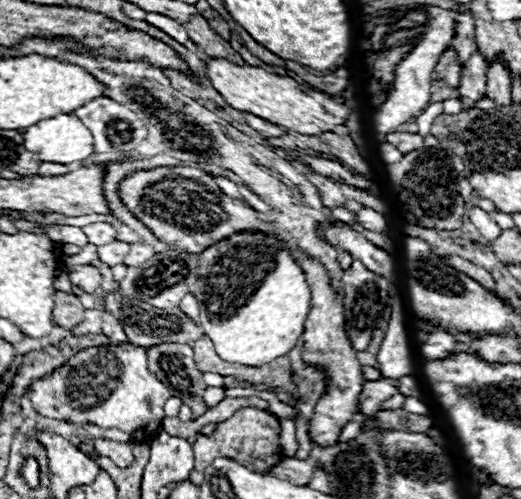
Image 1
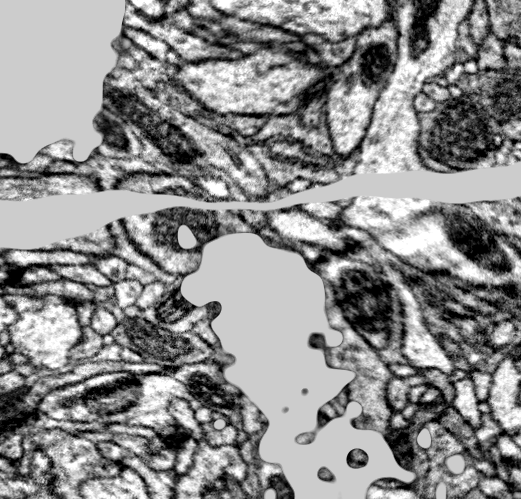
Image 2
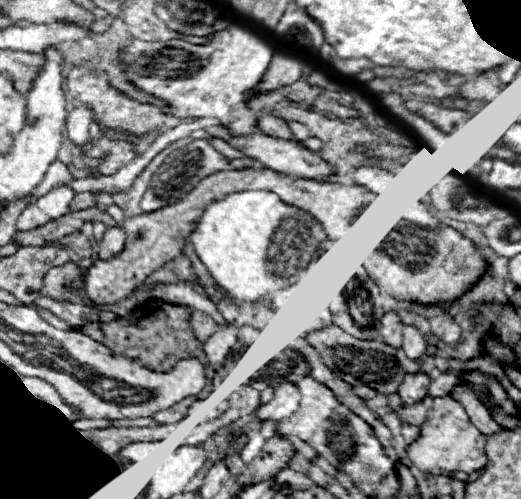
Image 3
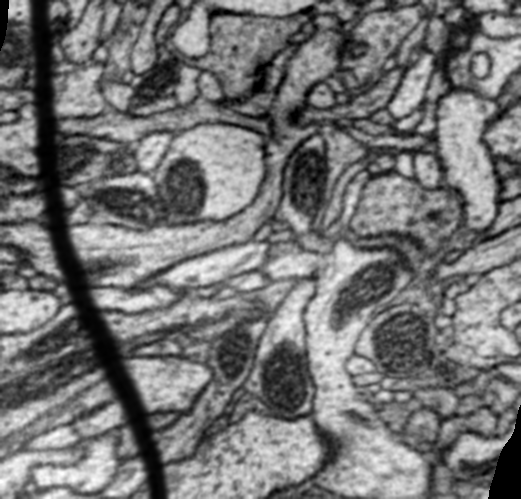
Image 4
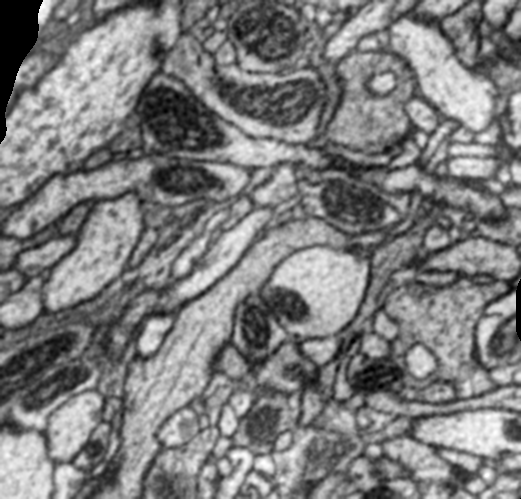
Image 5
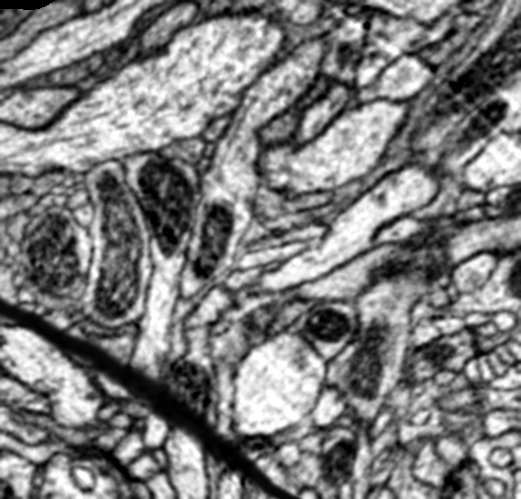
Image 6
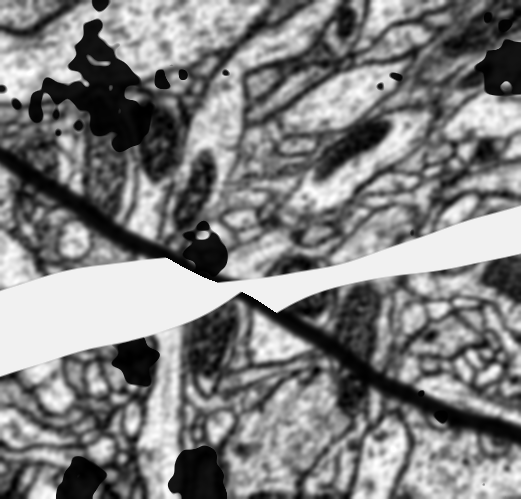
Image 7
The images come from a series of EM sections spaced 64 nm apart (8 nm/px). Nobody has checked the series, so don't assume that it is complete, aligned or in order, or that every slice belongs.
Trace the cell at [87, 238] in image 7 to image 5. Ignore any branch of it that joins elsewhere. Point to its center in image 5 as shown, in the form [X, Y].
[384, 83]

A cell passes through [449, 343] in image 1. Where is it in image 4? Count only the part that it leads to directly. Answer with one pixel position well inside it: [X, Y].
[429, 172]

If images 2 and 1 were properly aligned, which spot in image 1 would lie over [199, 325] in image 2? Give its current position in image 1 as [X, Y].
[187, 304]

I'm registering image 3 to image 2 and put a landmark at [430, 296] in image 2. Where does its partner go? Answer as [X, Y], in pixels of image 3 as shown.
[150, 130]

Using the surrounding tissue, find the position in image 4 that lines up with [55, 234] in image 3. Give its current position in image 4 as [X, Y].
[384, 79]

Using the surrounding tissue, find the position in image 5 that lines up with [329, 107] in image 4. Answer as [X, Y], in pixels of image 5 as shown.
[429, 222]

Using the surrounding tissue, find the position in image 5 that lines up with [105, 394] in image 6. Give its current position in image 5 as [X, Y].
[441, 112]

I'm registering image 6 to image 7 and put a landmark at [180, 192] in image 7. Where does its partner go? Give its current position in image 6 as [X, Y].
[192, 259]

